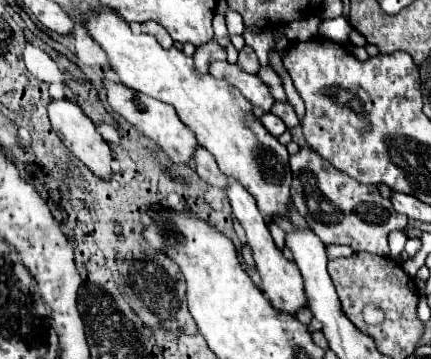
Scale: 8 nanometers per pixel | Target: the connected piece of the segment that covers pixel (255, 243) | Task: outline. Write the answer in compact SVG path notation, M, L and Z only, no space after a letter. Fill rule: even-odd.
M233 178L229 180L229 186L227 186L225 192L229 196L233 214L239 218L239 222L243 224L243 228L247 232L247 244L253 250L257 270L263 278L263 292L269 298L269 302L273 304L273 308L277 312L287 312L287 314L297 314L301 308L307 308L307 296L305 296L305 290L303 290L303 276L299 274L299 268L295 266L295 262L287 260L283 256L283 252L275 246L275 242L273 242L273 238L267 230L267 224L263 220L263 214L255 206L255 198Z

